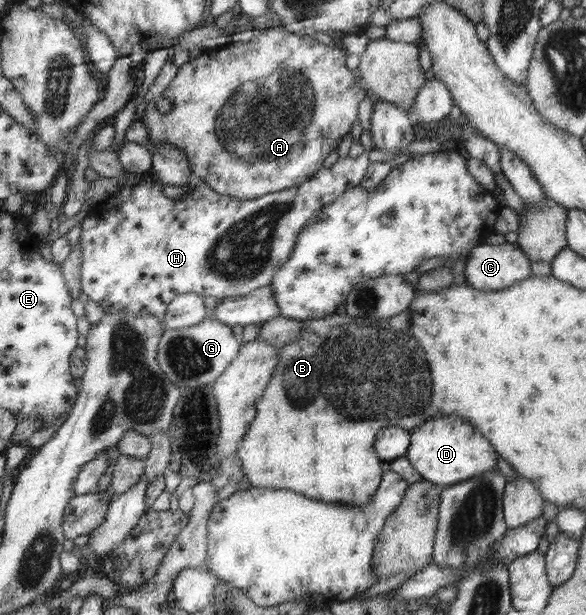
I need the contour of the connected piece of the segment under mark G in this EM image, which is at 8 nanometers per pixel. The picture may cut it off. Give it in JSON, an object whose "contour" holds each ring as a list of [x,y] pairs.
{"contour":[[[205,319],[195,326],[166,329],[158,347],[158,364],[166,378],[179,387],[210,387],[239,355],[242,342],[237,340],[231,327],[215,319]]]}

